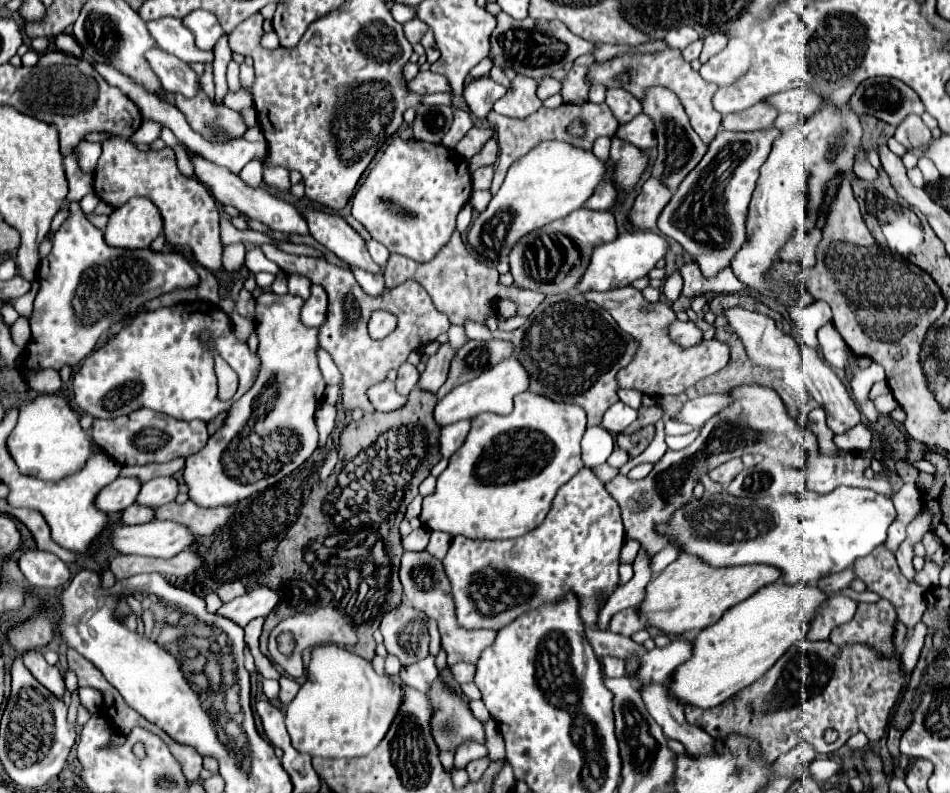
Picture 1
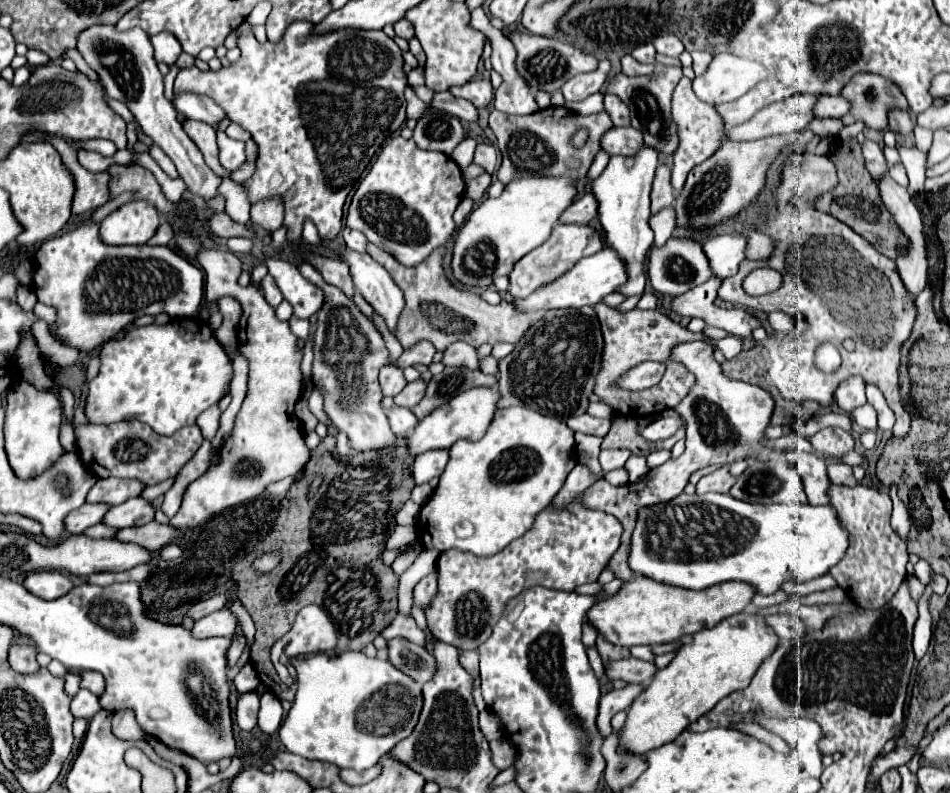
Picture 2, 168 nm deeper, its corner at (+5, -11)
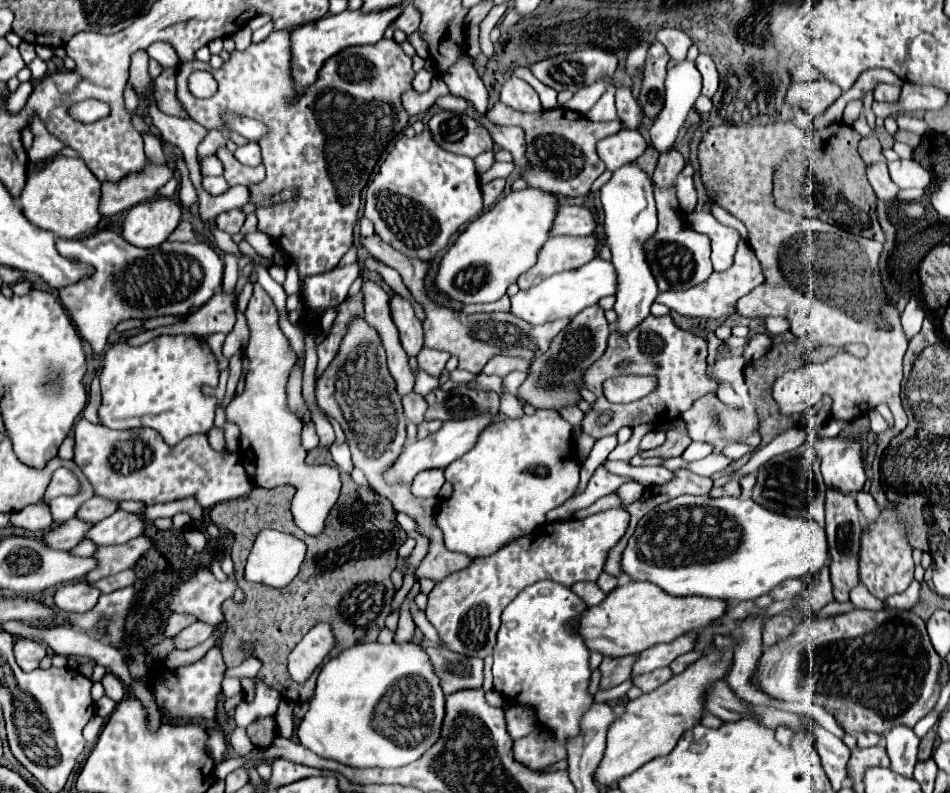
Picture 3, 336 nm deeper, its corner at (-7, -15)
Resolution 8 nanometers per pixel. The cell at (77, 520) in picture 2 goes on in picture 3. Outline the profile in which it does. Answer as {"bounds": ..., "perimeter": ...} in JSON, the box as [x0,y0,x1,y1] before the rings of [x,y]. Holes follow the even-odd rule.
{"bounds":[44,518,94,550],"perimeter":[[[72,518],[72,520],[60,524],[58,528],[50,530],[50,532],[44,536],[44,540],[46,540],[52,548],[70,550],[70,548],[78,546],[78,544],[86,538],[86,534],[88,534],[88,530],[90,530],[92,526],[94,526],[92,522],[86,522],[86,520],[80,520],[80,518]]]}

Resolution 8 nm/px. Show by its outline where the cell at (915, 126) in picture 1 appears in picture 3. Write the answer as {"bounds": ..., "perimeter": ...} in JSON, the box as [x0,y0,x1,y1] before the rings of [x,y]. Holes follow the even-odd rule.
{"bounds":[874,84,900,102],"perimeter":[[[880,84],[876,90],[874,90],[874,98],[878,102],[898,102],[900,98],[900,88],[898,86],[888,86],[888,84]]]}

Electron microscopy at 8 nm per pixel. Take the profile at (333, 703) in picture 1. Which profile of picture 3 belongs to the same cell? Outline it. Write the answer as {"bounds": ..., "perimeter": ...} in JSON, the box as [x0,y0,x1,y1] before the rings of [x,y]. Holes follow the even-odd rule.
{"bounds":[298,644,444,768],"perimeter":[[[356,644],[330,658],[320,674],[316,684],[316,694],[310,702],[308,712],[304,714],[298,726],[298,738],[304,748],[318,754],[320,758],[330,758],[354,768],[398,768],[418,760],[434,740],[444,716],[444,692],[438,684],[438,676],[430,668],[426,652],[418,644]]]}

